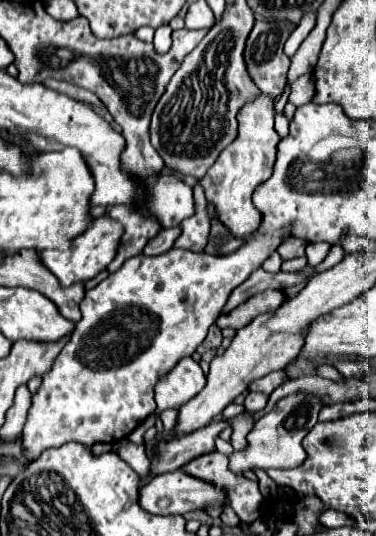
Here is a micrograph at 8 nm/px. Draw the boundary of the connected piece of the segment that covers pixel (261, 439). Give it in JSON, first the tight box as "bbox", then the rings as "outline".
{"bbox":[231,394,323,474],"outline":[[[295,394],[295,396],[287,396],[283,400],[279,400],[279,404],[275,404],[275,408],[271,412],[267,412],[257,424],[255,428],[249,432],[247,442],[249,448],[245,452],[233,452],[231,458],[231,470],[237,474],[243,474],[245,470],[253,470],[253,468],[295,468],[299,464],[303,464],[303,460],[307,458],[301,442],[303,438],[309,434],[309,430],[317,424],[317,416],[323,408],[323,400],[317,394]]]}

